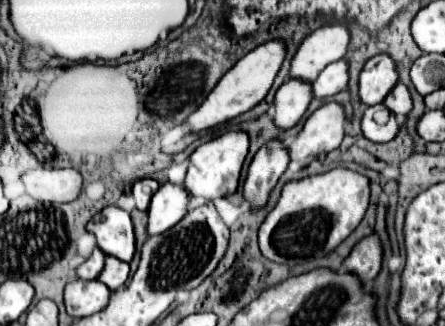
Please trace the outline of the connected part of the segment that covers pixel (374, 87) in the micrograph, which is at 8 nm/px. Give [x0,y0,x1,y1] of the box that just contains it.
[360,54,398,106]

